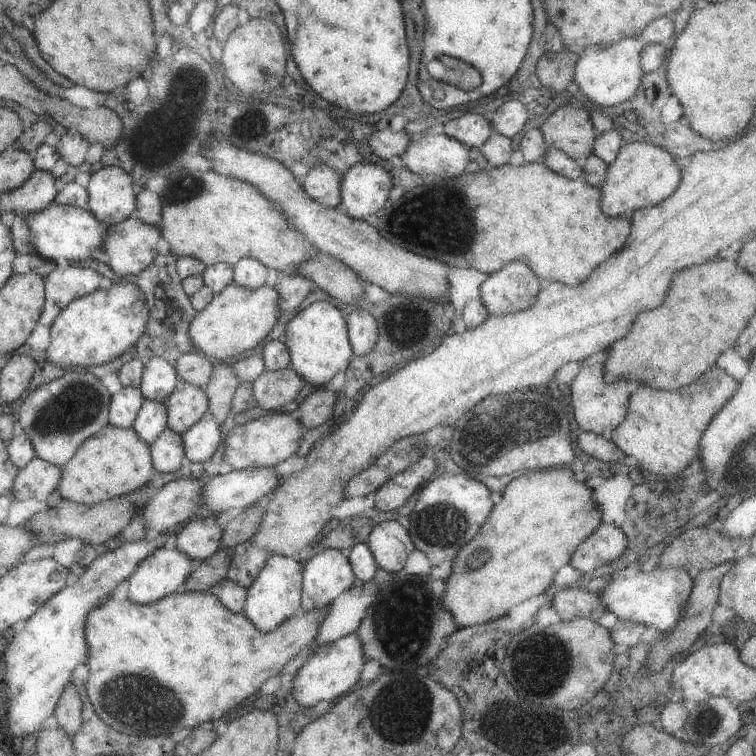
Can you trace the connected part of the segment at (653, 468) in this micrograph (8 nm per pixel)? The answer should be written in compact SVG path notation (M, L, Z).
M714 365L708 369L707 374L701 374L697 380L671 392L661 392L661 390L651 390L651 388L641 388L635 386L634 392L629 398L627 413L622 422L612 429L609 441L601 435L585 433L579 431L576 445L586 455L603 463L618 464L623 469L626 456L633 458L636 467L647 473L662 478L677 477L691 462L699 458L699 442L703 432L715 414L731 399L735 393L738 383L730 378L723 370Z

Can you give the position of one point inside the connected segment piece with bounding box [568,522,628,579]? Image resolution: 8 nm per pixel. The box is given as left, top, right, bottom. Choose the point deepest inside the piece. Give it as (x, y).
(605, 544)

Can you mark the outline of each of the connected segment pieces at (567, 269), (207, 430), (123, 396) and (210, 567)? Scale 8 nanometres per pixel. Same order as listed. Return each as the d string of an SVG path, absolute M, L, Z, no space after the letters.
M541 162L513 167L502 165L490 172L479 170L452 178L433 178L407 192L399 204L391 204L377 220L377 231L393 245L433 258L449 267L471 268L489 275L513 258L525 262L538 280L579 284L597 264L617 252L629 233L630 216L607 217L600 210L599 189L578 179L551 173Z
M206 413L180 438L185 461L196 463L208 460L212 455L218 453L223 434L219 431L219 425Z
M122 387L111 394L107 408L107 423L110 426L127 429L131 427L144 399L137 387Z
M219 547L212 556L194 566L177 591L181 593L188 591L208 592L211 586L224 579L229 562L230 550L226 547Z

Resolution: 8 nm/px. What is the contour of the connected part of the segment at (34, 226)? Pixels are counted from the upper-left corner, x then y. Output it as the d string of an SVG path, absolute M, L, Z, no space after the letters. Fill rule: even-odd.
M53 201L39 211L26 214L24 222L29 230L31 251L39 259L45 261L64 258L68 262L75 263L87 259L91 257L91 251L100 247L100 242L107 230L107 228L101 227L87 210L68 205L57 205Z

